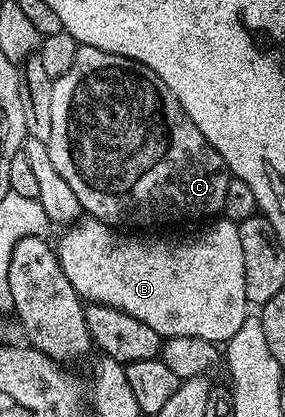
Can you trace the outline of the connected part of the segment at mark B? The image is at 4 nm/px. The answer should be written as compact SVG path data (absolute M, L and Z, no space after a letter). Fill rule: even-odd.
M84 217L65 230L68 232L61 237L60 244L55 244L54 250L60 258L62 273L66 273L66 281L70 281L81 300L118 309L142 321L142 325L150 325L150 329L164 339L198 337L224 345L238 333L242 321L250 314L246 297L246 260L239 226L223 217L208 226L212 225L193 239L139 239L136 236L139 234L125 233L99 219Z

